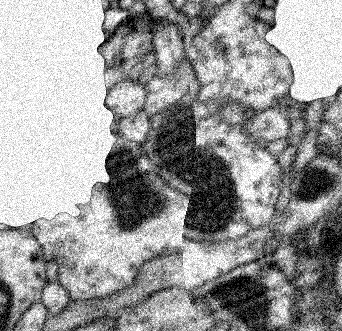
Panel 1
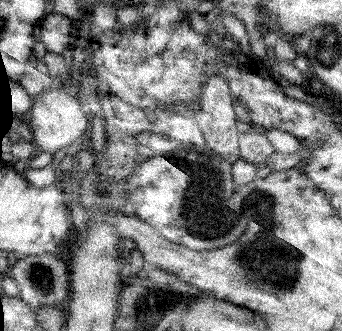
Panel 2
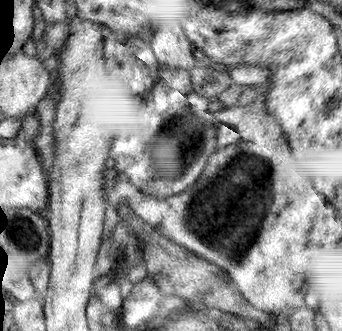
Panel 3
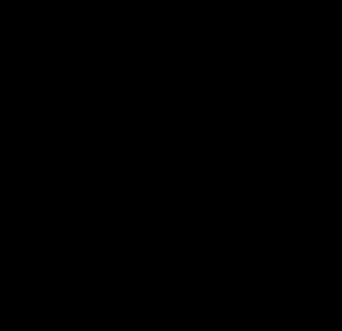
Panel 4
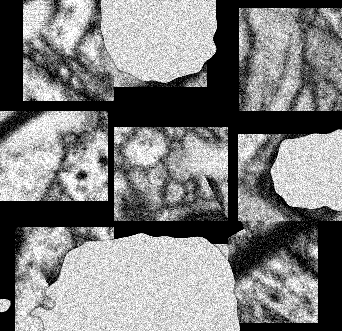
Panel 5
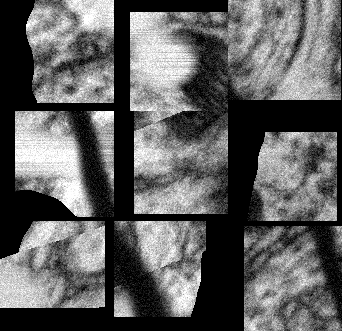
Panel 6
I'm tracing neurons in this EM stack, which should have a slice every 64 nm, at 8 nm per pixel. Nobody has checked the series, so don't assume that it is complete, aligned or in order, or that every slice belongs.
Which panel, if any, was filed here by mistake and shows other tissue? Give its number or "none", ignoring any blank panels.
none

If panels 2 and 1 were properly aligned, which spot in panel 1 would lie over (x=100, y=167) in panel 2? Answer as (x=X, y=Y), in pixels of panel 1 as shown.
(x=308, y=166)

